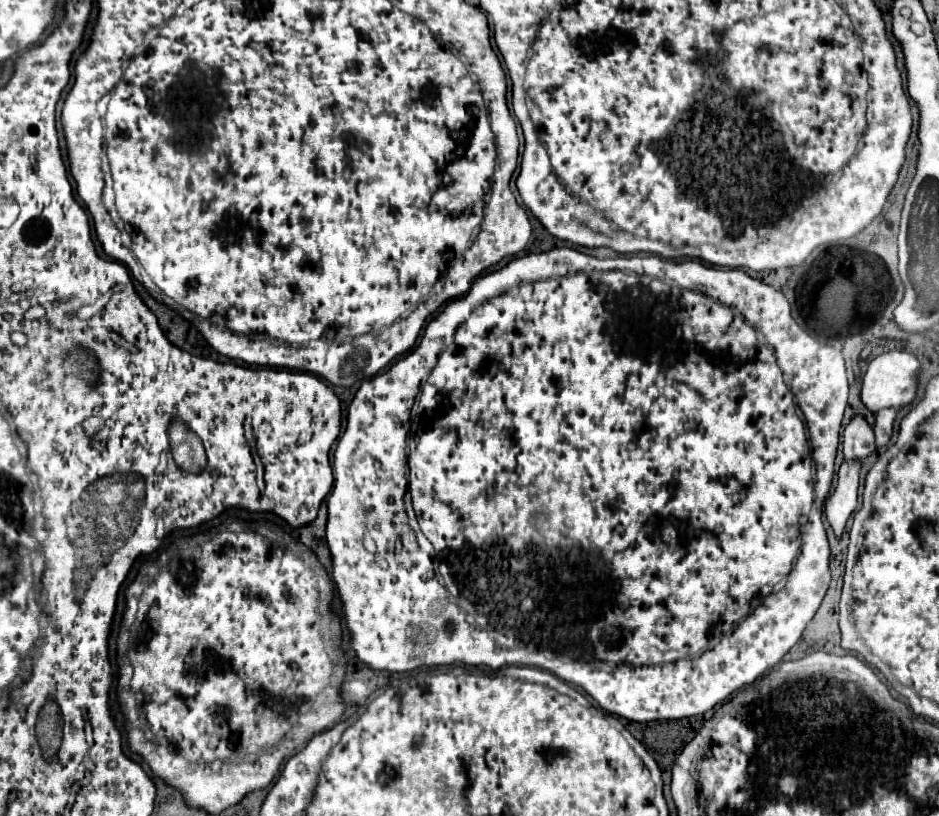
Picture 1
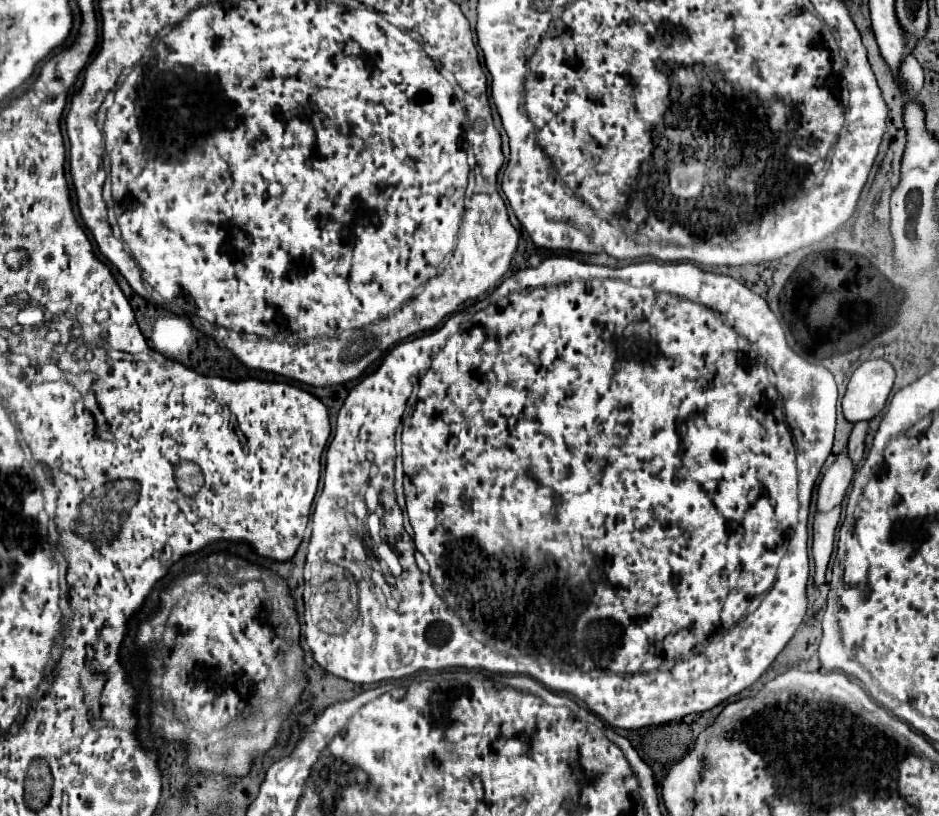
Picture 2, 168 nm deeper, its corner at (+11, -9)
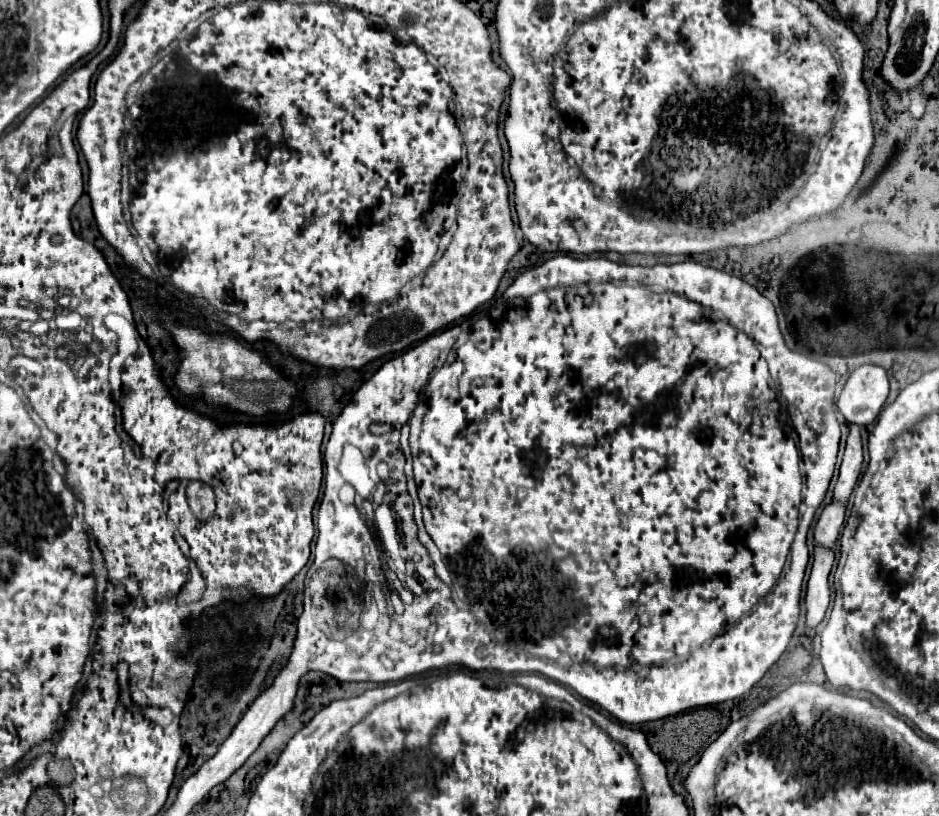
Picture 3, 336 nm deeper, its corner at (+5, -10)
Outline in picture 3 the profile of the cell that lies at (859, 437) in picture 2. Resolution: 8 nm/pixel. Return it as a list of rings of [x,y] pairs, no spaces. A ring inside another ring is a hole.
[[[853,424],[849,426],[849,436],[847,436],[847,448],[843,454],[843,464],[839,470],[839,480],[833,490],[833,498],[847,502],[857,480],[861,474],[863,466],[863,446],[861,446],[861,426]]]

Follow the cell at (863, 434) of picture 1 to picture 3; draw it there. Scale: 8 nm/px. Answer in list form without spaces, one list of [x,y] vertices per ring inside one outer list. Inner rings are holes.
[[[831,500],[819,520],[817,520],[817,526],[815,526],[815,542],[821,544],[821,546],[833,546],[837,536],[839,536],[839,530],[843,526],[843,520],[845,520],[845,504],[837,502],[837,500]]]

